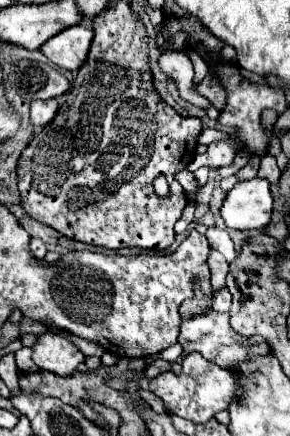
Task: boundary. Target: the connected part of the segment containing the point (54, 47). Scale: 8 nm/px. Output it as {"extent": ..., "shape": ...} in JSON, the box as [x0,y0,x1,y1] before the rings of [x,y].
{"extent":[40,25,94,69],"shape":[[[72,25],[64,31],[60,31],[58,35],[54,35],[52,39],[48,39],[40,51],[58,67],[62,69],[78,69],[86,57],[88,57],[88,49],[92,45],[94,39],[94,31],[92,27],[84,27],[80,25]]]}

